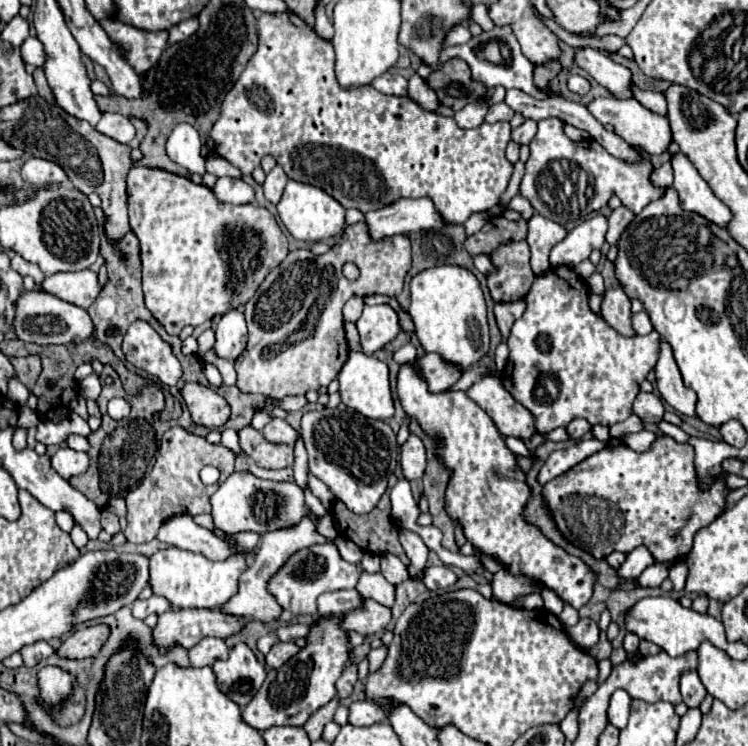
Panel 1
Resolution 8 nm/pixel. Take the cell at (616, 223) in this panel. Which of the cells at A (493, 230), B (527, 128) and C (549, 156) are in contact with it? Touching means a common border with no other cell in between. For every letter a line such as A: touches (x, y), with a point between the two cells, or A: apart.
A: apart
B: apart
C: touches (628, 208)

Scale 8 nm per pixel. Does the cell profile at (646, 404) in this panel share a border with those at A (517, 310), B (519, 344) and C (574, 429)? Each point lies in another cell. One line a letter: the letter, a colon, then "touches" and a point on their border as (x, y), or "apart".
A: apart
B: touches (634, 401)
C: apart

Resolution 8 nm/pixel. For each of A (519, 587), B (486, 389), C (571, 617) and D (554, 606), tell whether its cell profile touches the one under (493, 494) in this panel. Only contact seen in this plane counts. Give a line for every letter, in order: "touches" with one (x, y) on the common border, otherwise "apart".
A: touches (522, 576)
B: touches (486, 413)
C: touches (571, 605)
D: touches (555, 593)

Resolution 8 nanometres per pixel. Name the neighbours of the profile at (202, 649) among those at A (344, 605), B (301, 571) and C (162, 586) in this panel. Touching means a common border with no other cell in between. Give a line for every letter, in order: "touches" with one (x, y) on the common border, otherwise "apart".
A: apart
B: apart
C: apart

